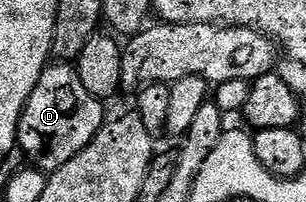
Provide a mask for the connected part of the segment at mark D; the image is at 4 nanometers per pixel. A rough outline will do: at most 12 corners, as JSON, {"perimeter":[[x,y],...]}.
{"perimeter":[[70,63],[41,74],[18,147],[44,174],[77,158],[105,123]]}

